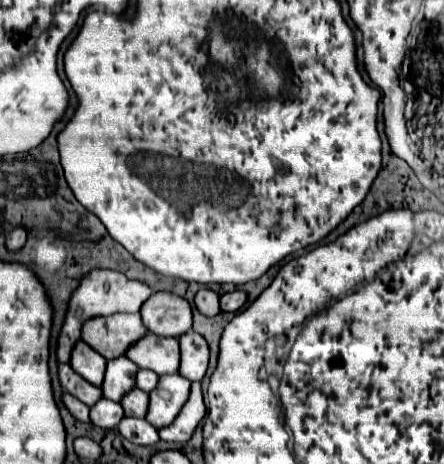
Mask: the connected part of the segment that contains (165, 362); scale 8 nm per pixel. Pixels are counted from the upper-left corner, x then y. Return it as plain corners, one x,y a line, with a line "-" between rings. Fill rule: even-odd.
148,334
144,336
144,340
136,342
126,352
126,356
140,368
152,370
160,376
178,374
180,366
178,338
160,338
156,334

